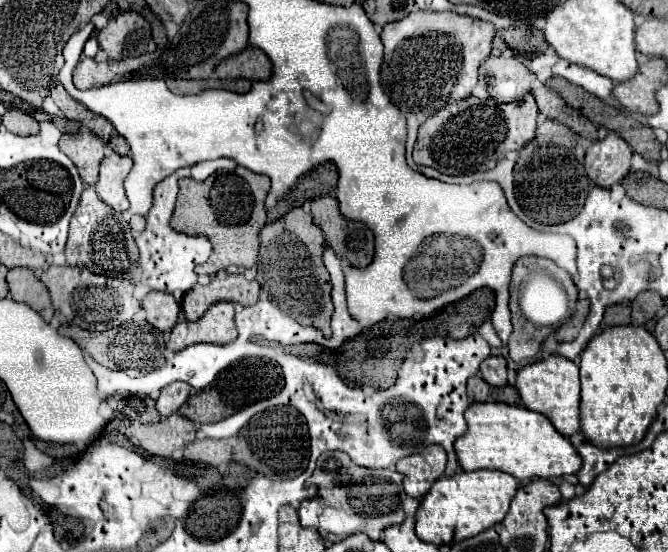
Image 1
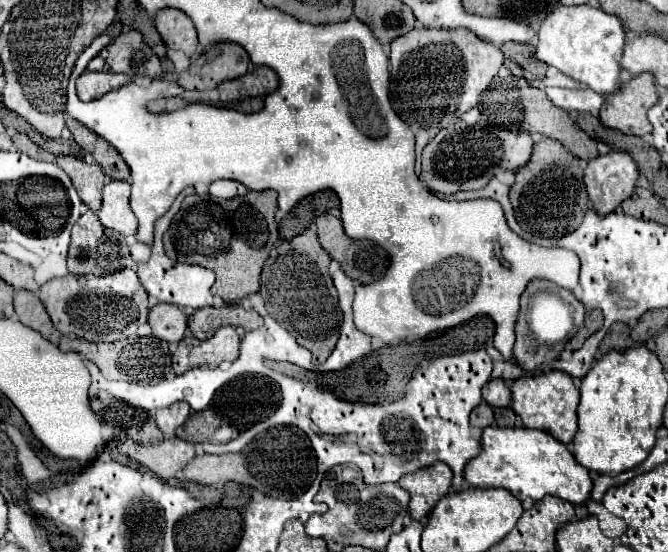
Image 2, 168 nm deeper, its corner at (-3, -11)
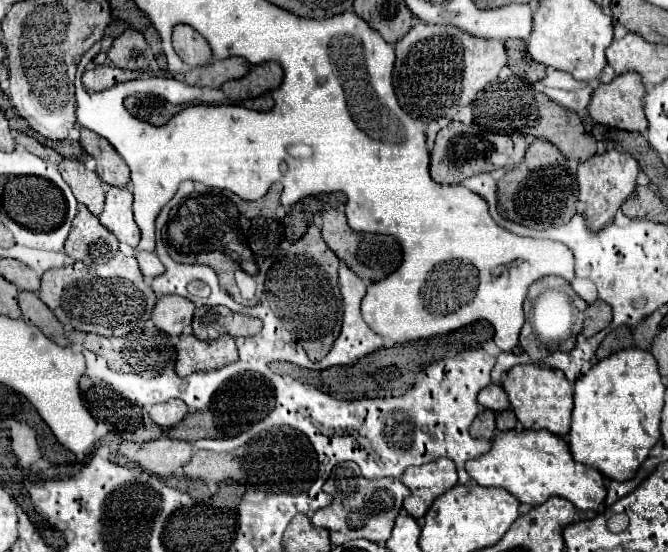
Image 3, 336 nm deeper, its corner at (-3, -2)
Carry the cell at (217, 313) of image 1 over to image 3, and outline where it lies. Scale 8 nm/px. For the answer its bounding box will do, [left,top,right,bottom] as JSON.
[177,334,239,376]

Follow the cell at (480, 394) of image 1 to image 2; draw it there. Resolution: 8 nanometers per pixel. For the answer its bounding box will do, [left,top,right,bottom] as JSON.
[471,403,495,429]

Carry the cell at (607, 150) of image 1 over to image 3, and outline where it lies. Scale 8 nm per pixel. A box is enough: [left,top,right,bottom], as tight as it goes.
[577,150,639,232]

